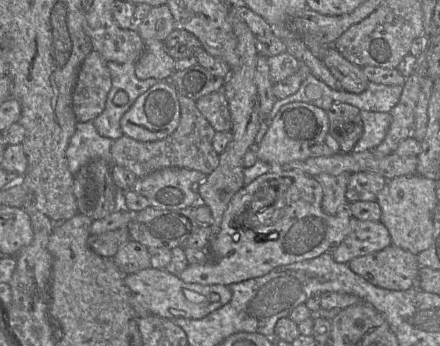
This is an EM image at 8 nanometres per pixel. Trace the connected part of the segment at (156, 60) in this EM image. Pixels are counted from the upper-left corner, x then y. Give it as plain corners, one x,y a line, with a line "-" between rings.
148,39
144,43
144,53
135,63
135,76
140,80
149,78
158,81
169,80
176,71
175,60
164,51
161,41

